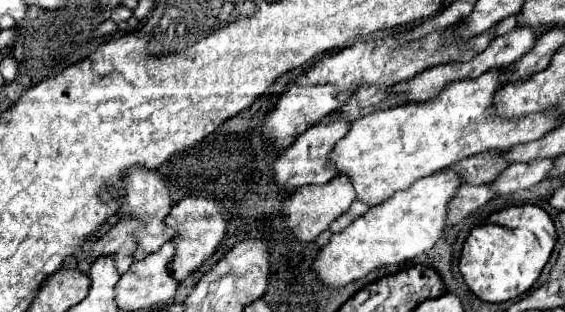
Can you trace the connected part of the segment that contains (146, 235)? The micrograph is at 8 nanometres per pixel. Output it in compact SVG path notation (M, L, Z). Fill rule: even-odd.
M145 167L127 169L127 173L125 173L125 197L123 197L123 203L117 211L117 215L135 215L135 217L145 221L145 227L141 231L137 231L137 239L139 239L139 245L147 253L157 251L165 241L169 241L173 237L173 229L169 229L165 223L169 211L171 211L171 195L169 195L169 187L167 187L165 177L159 171L151 171Z

